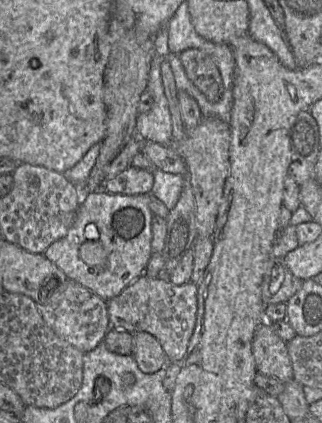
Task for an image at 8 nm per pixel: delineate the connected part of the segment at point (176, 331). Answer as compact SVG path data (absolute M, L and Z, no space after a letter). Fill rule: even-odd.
M143 274L108 301L108 314L111 328L129 333L149 333L158 340L169 362L180 362L196 324L197 285L191 282L175 285L167 278L152 278Z

